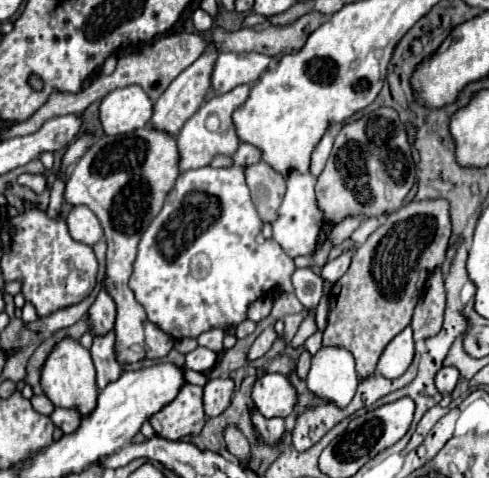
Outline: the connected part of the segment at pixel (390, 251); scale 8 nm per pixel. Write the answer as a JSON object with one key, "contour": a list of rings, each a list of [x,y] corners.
{"contour":[[[444,198],[436,200],[412,200],[404,204],[396,214],[390,214],[384,224],[380,224],[368,240],[356,250],[352,256],[352,264],[348,272],[332,286],[330,290],[330,316],[328,326],[324,330],[322,346],[336,346],[348,350],[356,360],[356,372],[360,380],[366,380],[374,374],[380,354],[388,346],[388,342],[402,332],[410,320],[412,310],[418,304],[426,280],[434,274],[436,268],[442,266],[446,258],[446,248],[452,236],[452,222],[450,222],[450,202]]]}

